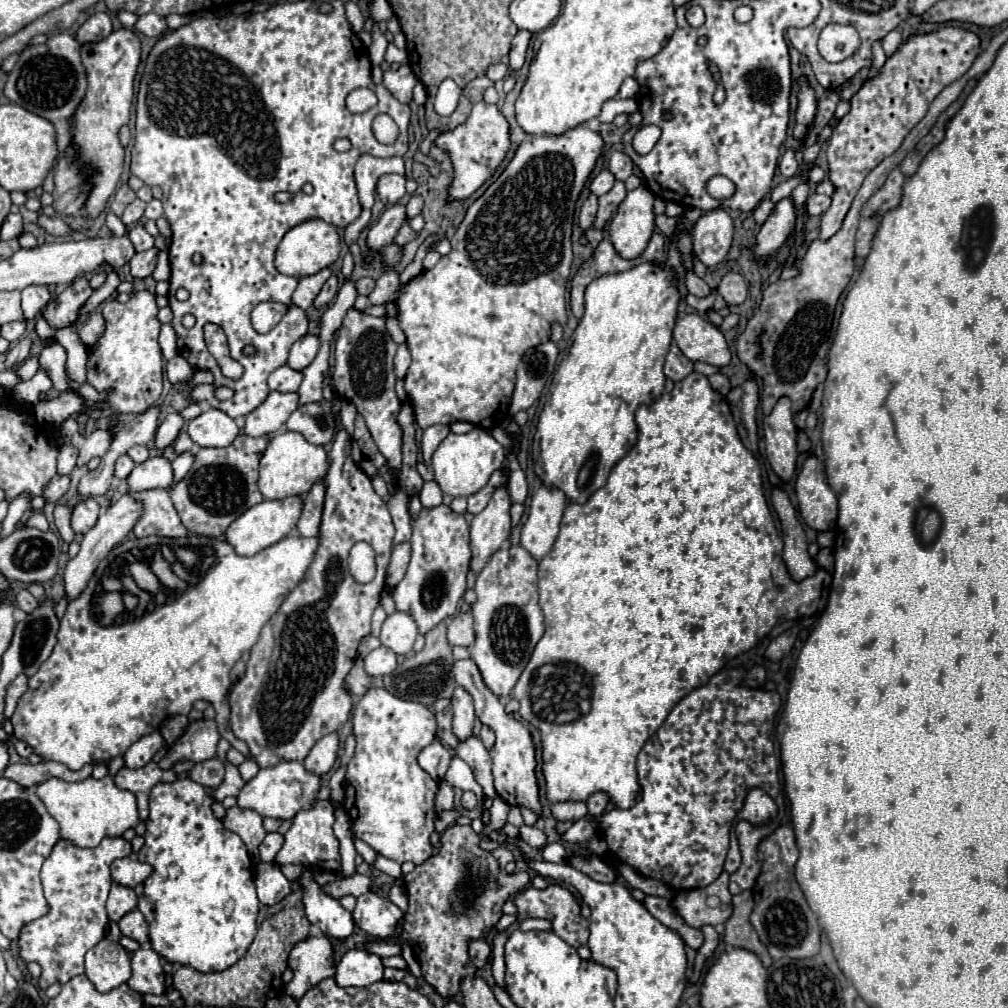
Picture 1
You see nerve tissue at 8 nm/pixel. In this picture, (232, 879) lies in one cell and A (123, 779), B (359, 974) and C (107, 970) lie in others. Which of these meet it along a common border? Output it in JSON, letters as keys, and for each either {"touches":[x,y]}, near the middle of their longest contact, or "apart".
{"A":{"touches":[149,795]},"B":"apart","C":"apart"}

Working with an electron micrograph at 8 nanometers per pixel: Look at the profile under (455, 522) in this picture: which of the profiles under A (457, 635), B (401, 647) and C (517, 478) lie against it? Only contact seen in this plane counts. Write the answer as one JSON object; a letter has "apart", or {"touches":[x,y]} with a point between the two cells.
{"A":{"touches":[453,615]},"B":{"touches":[410,617]},"C":"apart"}

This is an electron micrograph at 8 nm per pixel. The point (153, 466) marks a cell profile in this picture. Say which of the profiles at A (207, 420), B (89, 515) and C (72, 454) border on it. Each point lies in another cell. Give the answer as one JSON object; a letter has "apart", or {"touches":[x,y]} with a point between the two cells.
{"A":"apart","B":"apart","C":"apart"}

